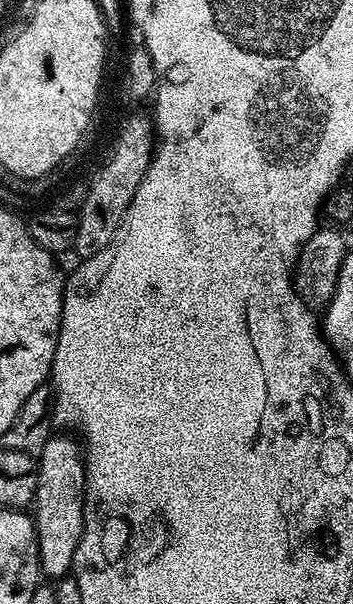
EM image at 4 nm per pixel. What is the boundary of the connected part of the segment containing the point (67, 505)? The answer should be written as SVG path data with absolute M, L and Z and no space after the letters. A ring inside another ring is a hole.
M51 435L38 460L38 485L32 515L38 535L38 557L43 573L61 578L73 569L76 546L84 534L86 505L86 465L84 449L73 435Z

